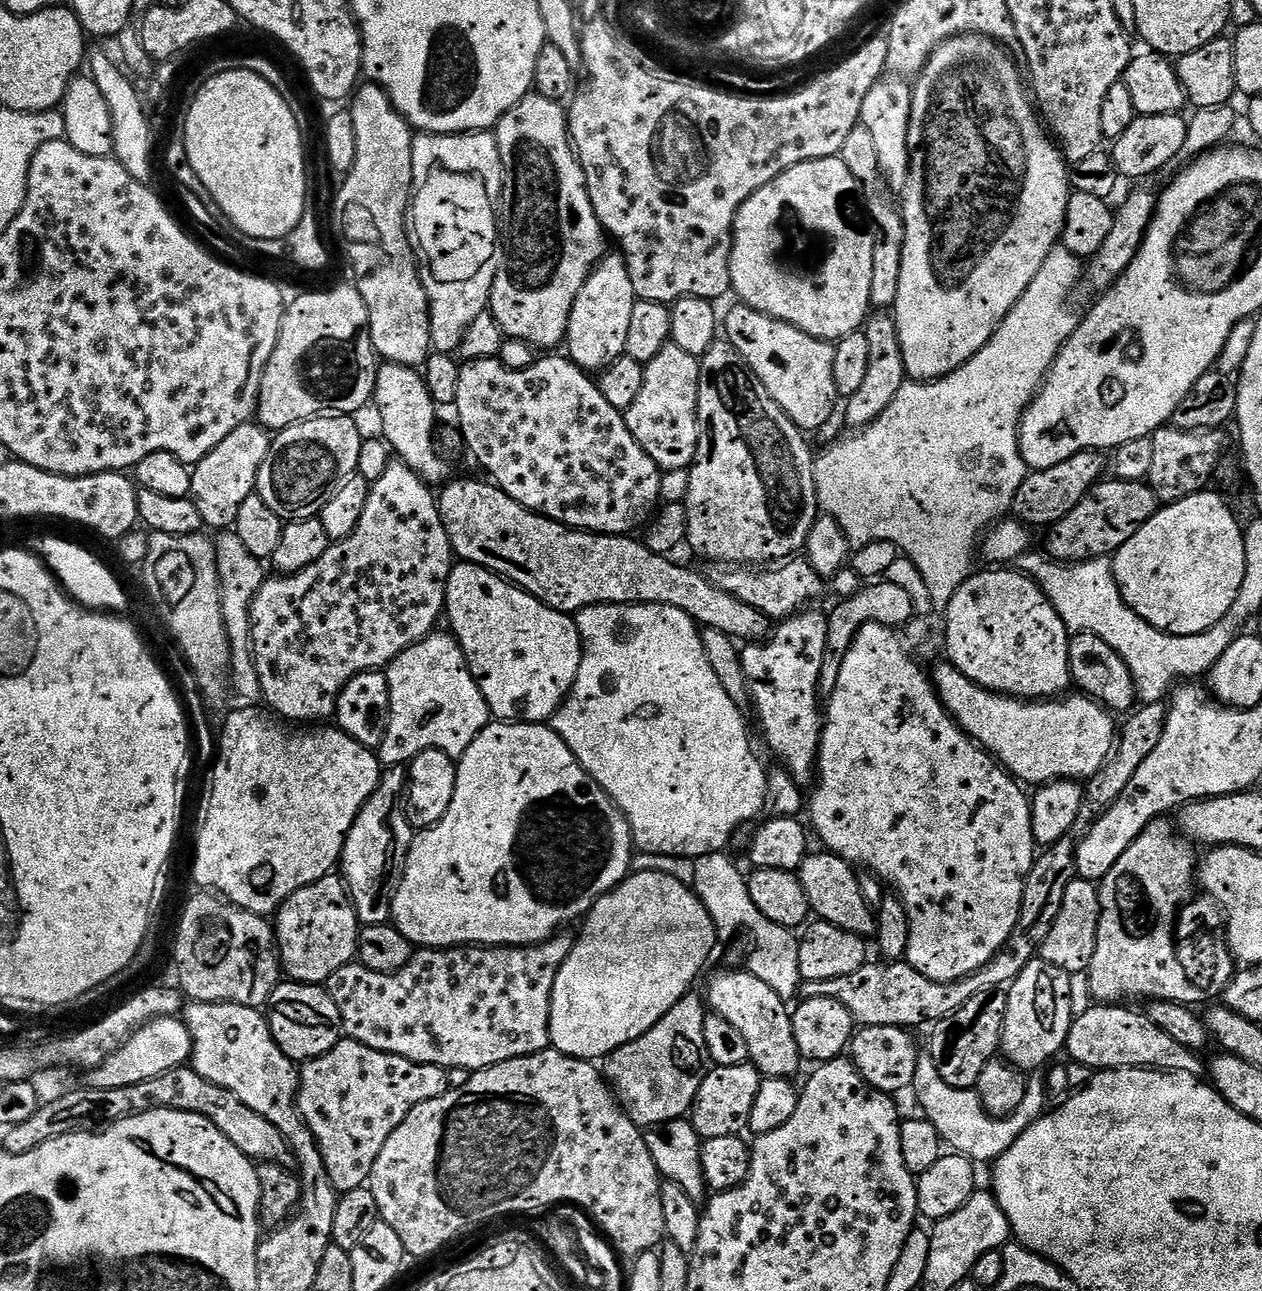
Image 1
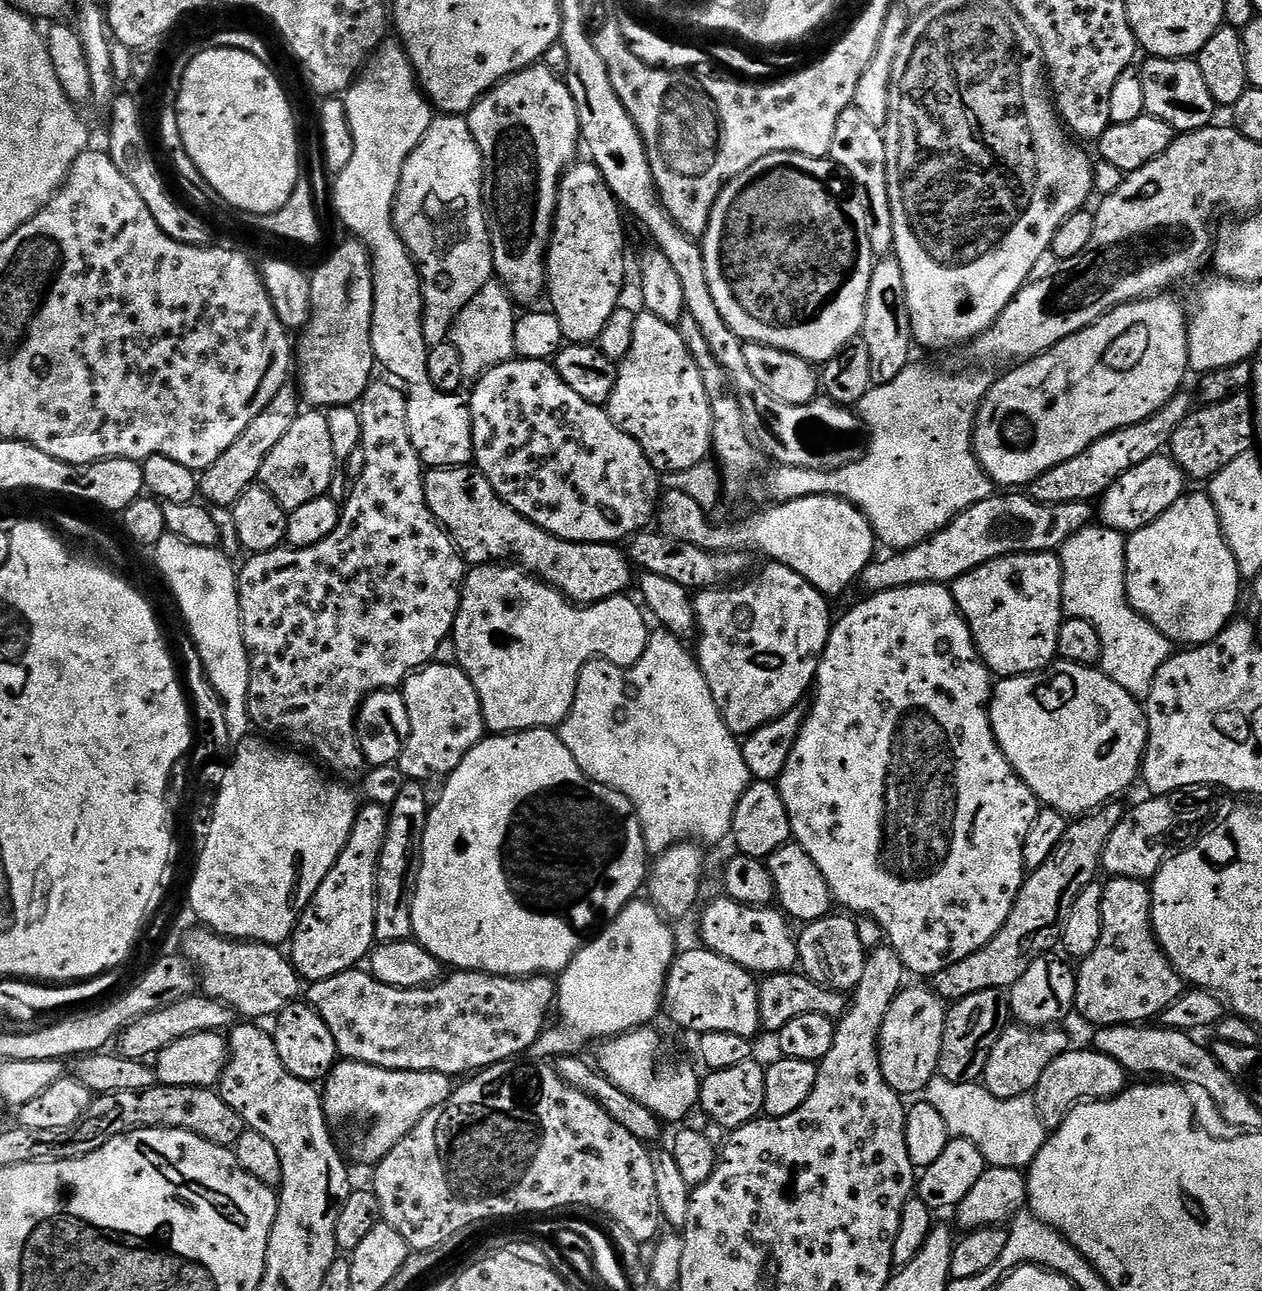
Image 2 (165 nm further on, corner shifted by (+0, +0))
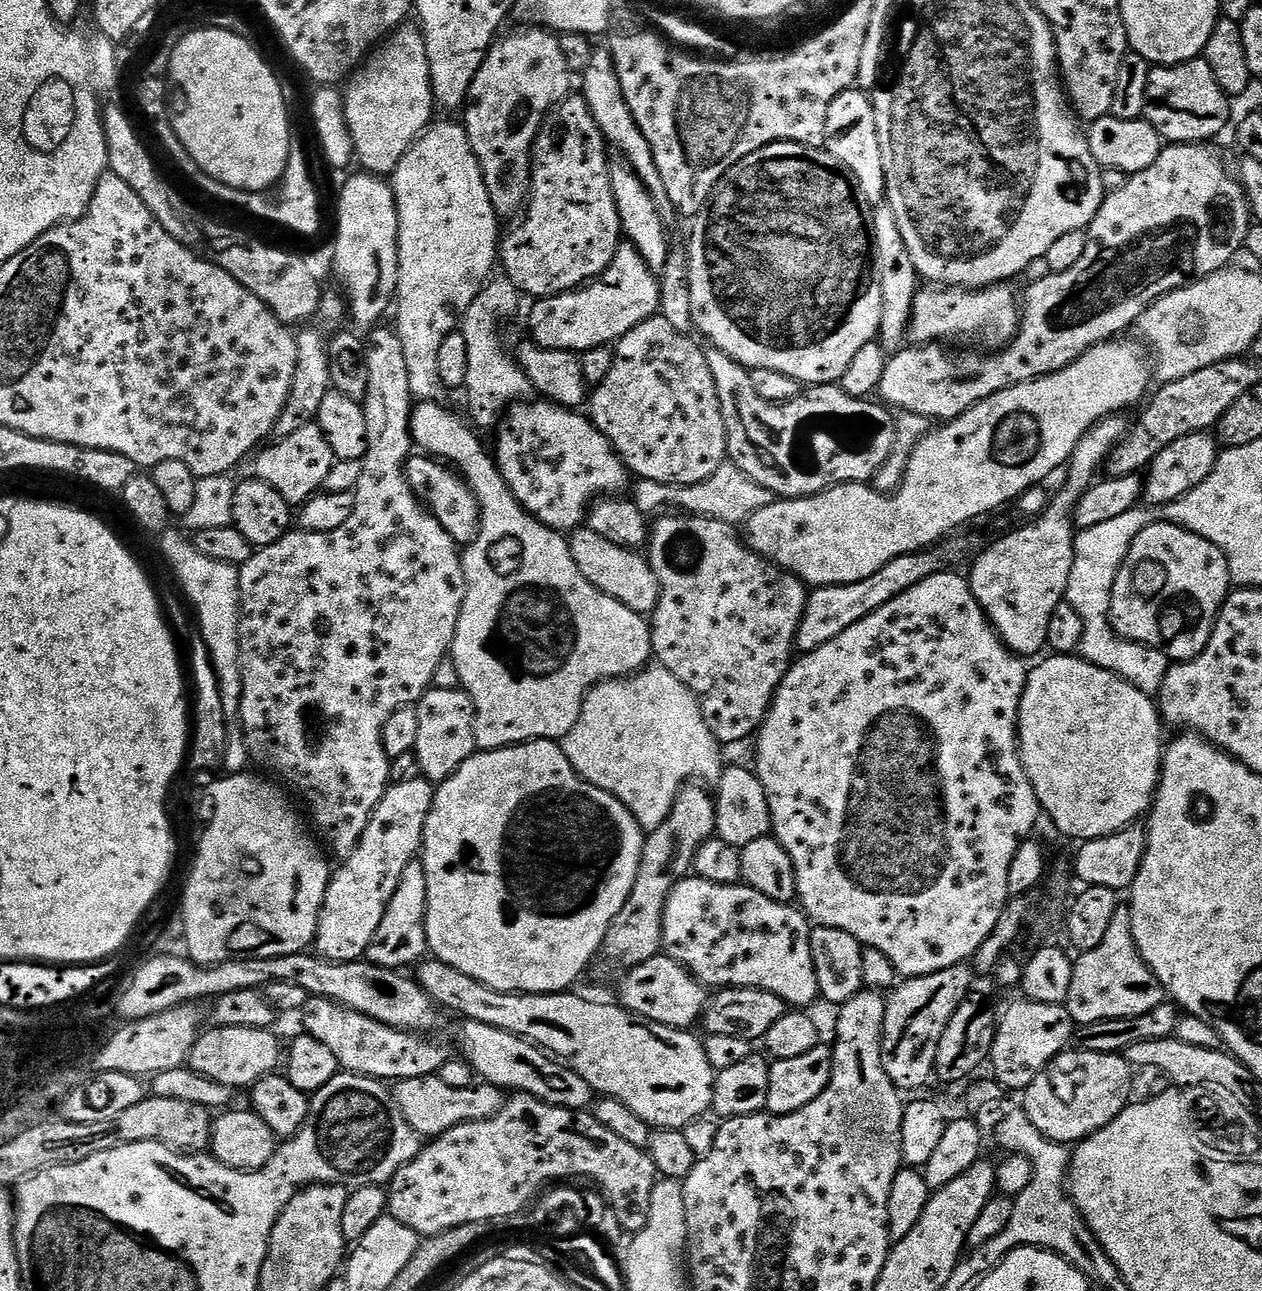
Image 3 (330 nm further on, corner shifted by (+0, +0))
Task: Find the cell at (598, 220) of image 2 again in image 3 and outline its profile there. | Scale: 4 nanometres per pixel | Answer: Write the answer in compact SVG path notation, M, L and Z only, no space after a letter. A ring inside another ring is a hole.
M568 95L548 113L540 133L536 135L536 145L532 147L532 190L526 215L517 228L509 232L507 229L498 249L503 275L512 280L521 293L528 295L529 292L532 298L543 298L556 296L560 292L572 292L597 279L607 270L610 262L614 262L614 254L622 243L622 229L618 210L614 206L614 194L610 190L608 152L609 145L598 122L594 122L594 114L590 112L583 95Z

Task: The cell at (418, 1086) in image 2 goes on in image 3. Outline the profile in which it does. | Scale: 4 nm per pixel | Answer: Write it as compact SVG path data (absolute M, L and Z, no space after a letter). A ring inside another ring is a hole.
M437 1074L395 1081L394 1095L398 1106L421 1138L435 1138L459 1124L494 1118L494 1114L502 1110L506 1096L495 1084L447 1084L442 1077L443 1075Z

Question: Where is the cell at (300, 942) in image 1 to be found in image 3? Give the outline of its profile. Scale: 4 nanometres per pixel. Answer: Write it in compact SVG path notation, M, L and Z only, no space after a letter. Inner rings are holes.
M419 774L389 783L362 834L360 844L349 856L343 857L341 864L344 865L340 869L337 867L328 881L314 941L315 951L325 960L349 964L351 960L367 957L374 930L378 930L378 922L382 922L382 914L386 914L406 866L417 859L424 847L426 818L435 797L433 781L425 780Z

